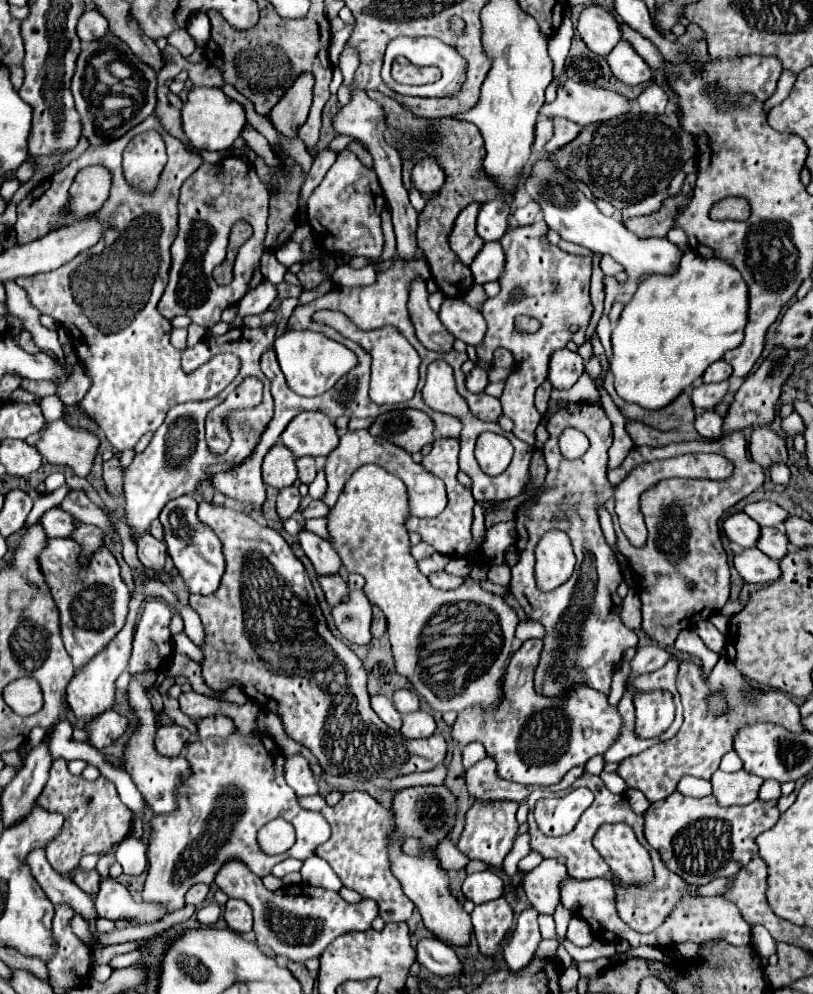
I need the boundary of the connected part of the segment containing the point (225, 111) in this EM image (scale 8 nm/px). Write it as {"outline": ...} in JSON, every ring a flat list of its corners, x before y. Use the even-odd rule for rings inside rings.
{"outline":[[194,87,188,93,188,101,184,103,184,109,182,109,182,127,194,147,208,149,208,151,226,151,234,143,234,139,240,135,244,125,246,125,244,107,238,101,232,101,230,97,226,97,222,89]]}

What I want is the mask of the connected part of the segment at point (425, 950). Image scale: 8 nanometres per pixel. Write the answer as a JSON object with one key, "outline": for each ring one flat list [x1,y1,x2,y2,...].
{"outline":[[422,937,416,945,416,957,420,965,440,977,450,977,462,971,462,963,456,953,436,937]]}

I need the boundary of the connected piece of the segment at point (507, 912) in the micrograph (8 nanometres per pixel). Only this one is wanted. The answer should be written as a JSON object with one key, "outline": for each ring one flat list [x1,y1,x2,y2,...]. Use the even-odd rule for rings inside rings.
{"outline":[[504,897,494,899,490,903,480,903,474,907,472,925,484,955,492,955,498,951,502,939,510,933,512,927,512,909]]}

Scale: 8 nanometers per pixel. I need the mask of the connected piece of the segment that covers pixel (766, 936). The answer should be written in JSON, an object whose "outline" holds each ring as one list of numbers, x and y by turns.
{"outline":[[764,927,752,929,752,943,754,943,754,949,758,951,758,955,762,955,762,957,770,957,776,953,776,941,770,937,770,933,764,931]]}

